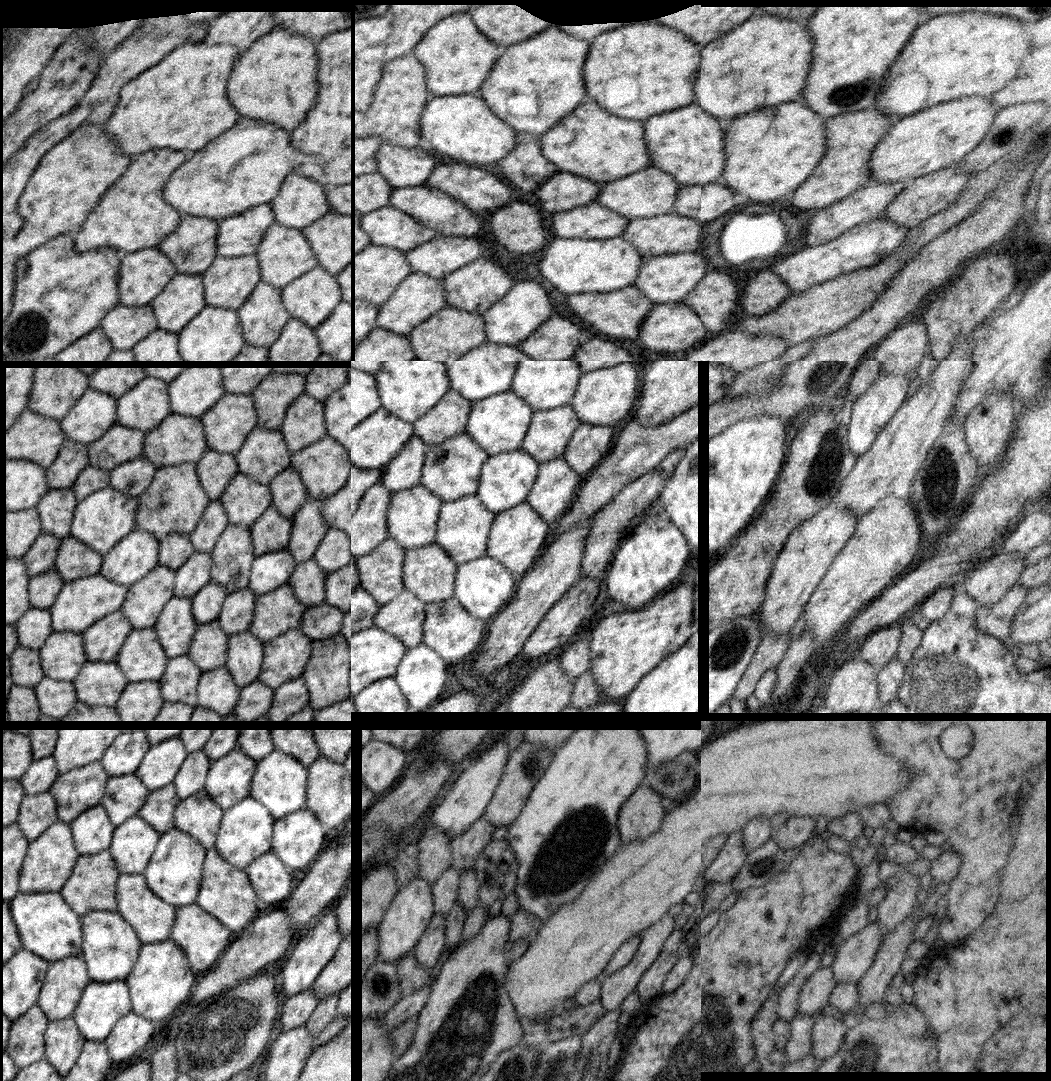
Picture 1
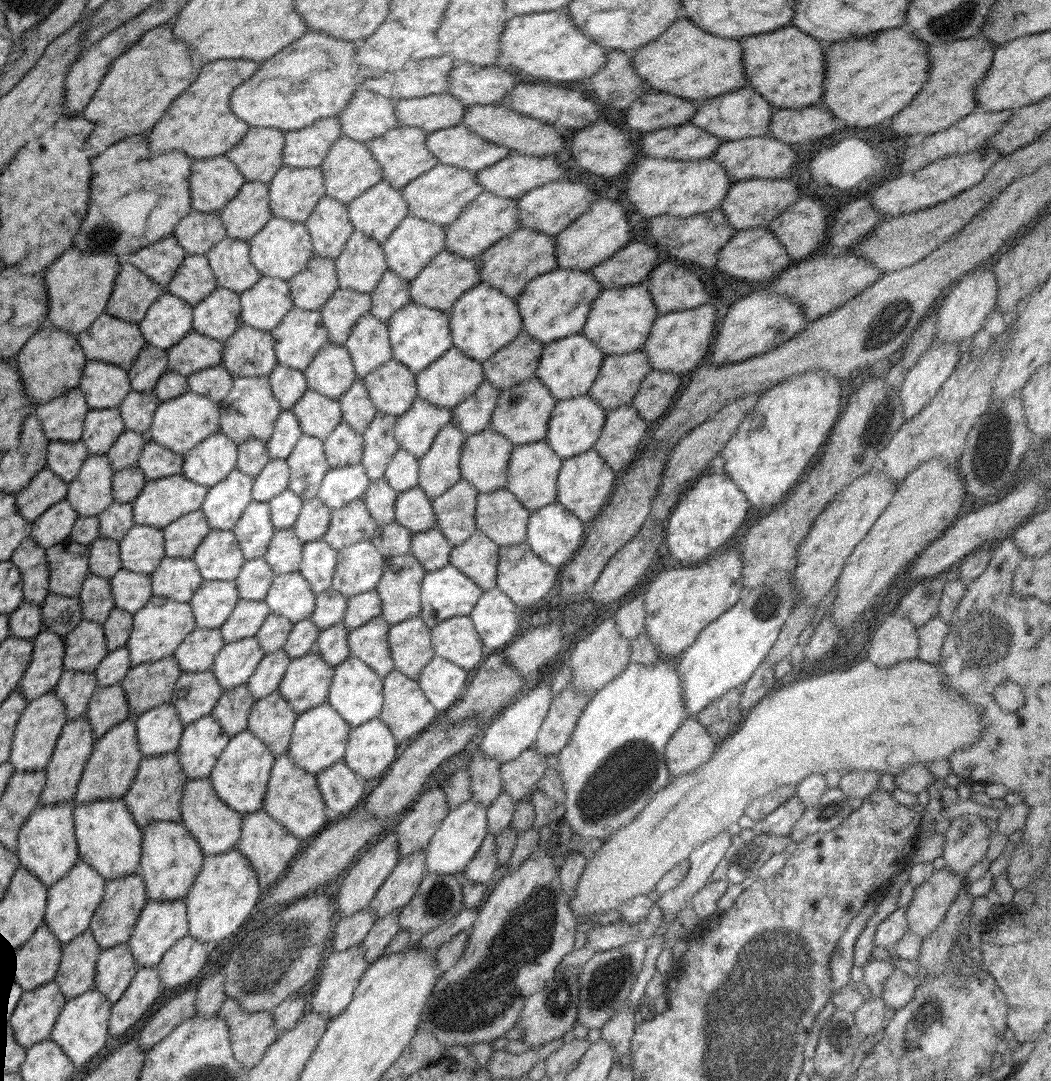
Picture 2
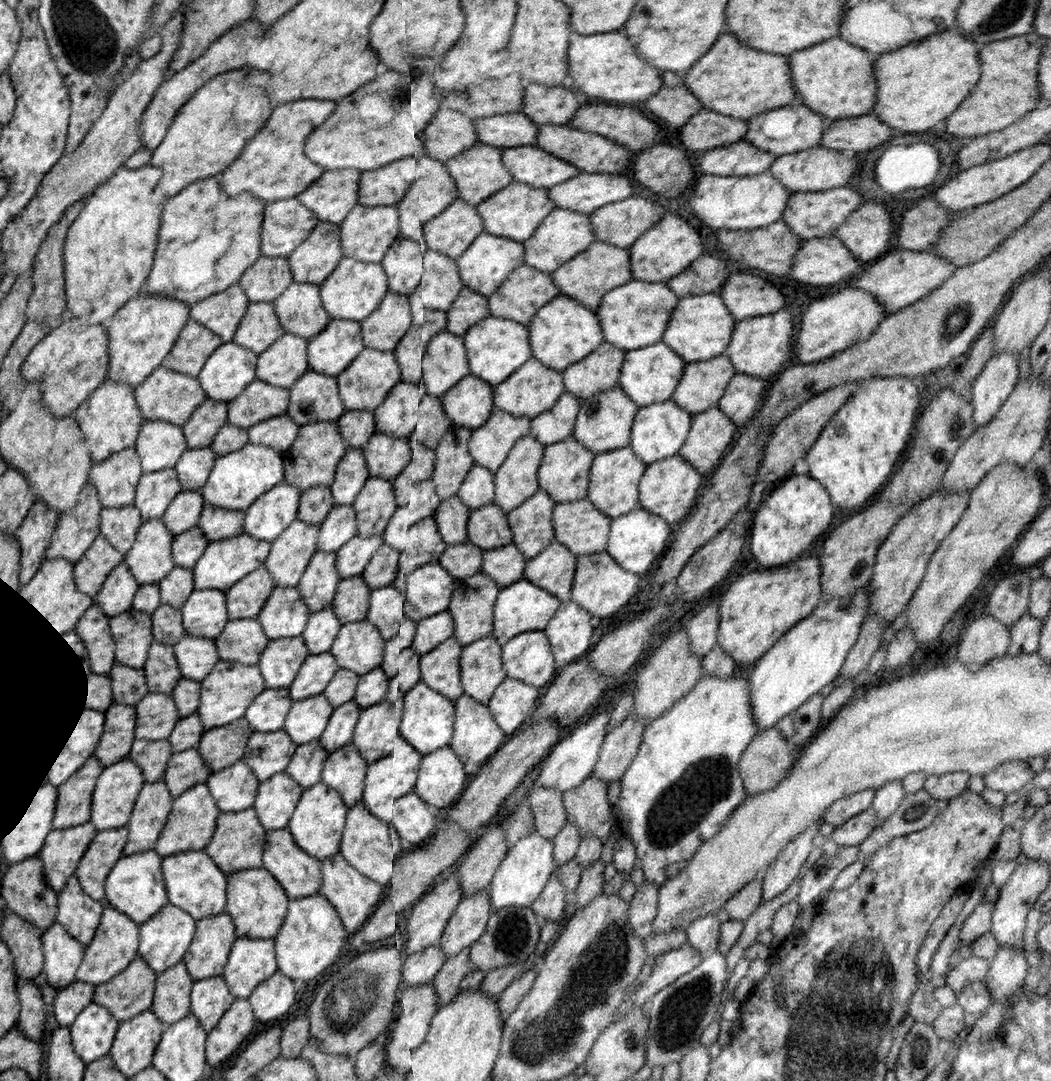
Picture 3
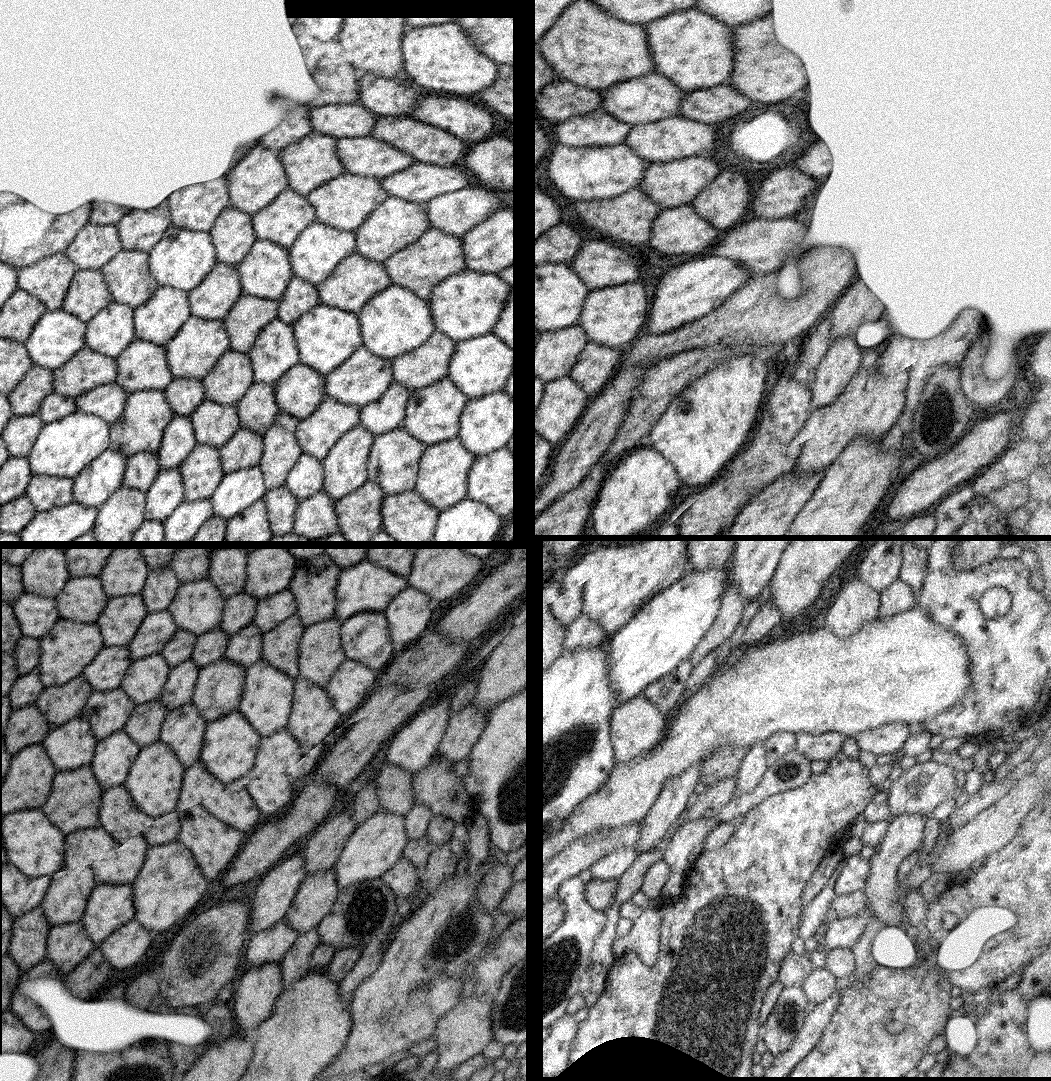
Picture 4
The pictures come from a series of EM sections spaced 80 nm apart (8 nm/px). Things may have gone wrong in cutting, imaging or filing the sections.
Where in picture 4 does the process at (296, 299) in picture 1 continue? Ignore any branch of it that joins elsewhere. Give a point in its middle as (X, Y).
(283, 222)

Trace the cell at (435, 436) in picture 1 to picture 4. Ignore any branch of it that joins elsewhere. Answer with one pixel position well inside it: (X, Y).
(427, 365)

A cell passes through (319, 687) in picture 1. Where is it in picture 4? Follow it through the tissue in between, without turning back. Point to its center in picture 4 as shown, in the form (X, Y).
(313, 584)

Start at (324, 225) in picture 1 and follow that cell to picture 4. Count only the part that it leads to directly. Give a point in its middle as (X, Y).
(314, 160)

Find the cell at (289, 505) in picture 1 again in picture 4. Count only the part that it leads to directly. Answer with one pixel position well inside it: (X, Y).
(258, 408)

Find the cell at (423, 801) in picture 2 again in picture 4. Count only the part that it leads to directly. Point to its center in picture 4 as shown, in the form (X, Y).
(321, 854)

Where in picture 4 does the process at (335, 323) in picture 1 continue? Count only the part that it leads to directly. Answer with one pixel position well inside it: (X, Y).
(320, 248)

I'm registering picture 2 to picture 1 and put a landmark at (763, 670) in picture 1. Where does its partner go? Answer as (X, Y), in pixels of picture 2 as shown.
(804, 622)

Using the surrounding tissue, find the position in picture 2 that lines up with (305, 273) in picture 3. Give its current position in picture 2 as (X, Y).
(241, 227)

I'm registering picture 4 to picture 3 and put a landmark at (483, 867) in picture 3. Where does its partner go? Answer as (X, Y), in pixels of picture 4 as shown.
(336, 836)

